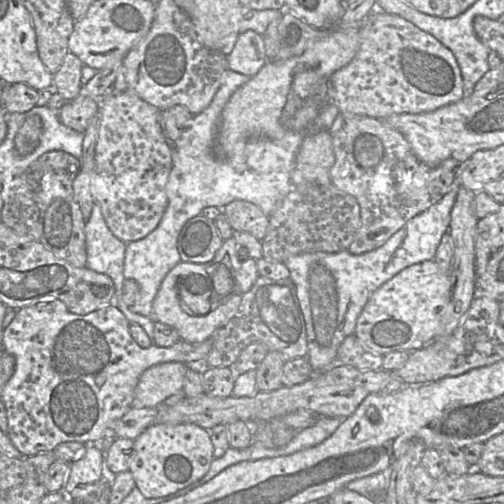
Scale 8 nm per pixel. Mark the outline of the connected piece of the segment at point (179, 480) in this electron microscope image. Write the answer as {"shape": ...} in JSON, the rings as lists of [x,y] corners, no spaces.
{"shape":[[[154,422],[134,439],[133,453],[128,471],[133,475],[136,488],[146,498],[159,498],[174,494],[200,480],[214,459],[214,447],[209,431],[196,424],[167,424]]]}

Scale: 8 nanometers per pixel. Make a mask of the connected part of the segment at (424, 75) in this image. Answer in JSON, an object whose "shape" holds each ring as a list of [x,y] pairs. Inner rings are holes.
{"shape":[[[375,8],[367,17],[363,19],[363,25],[359,28],[359,38],[359,49],[353,59],[347,65],[335,71],[330,76],[328,81],[328,102],[331,102],[337,106],[339,112],[365,115],[376,119],[384,119],[393,114],[418,114],[433,111],[450,103],[456,102],[464,96],[464,84],[461,70],[451,50],[444,46],[434,36],[421,30],[408,20],[398,15],[390,14]]]}

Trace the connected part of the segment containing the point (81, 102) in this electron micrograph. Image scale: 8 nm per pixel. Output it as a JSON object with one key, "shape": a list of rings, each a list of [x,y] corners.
{"shape":[[[78,96],[62,105],[59,110],[59,119],[64,126],[84,134],[97,115],[98,109],[98,99]]]}

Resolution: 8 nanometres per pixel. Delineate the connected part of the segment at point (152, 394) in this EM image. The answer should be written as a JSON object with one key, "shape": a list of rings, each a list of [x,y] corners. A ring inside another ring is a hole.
{"shape":[[[166,362],[143,372],[134,390],[134,406],[158,408],[165,400],[183,389],[188,365]]]}

